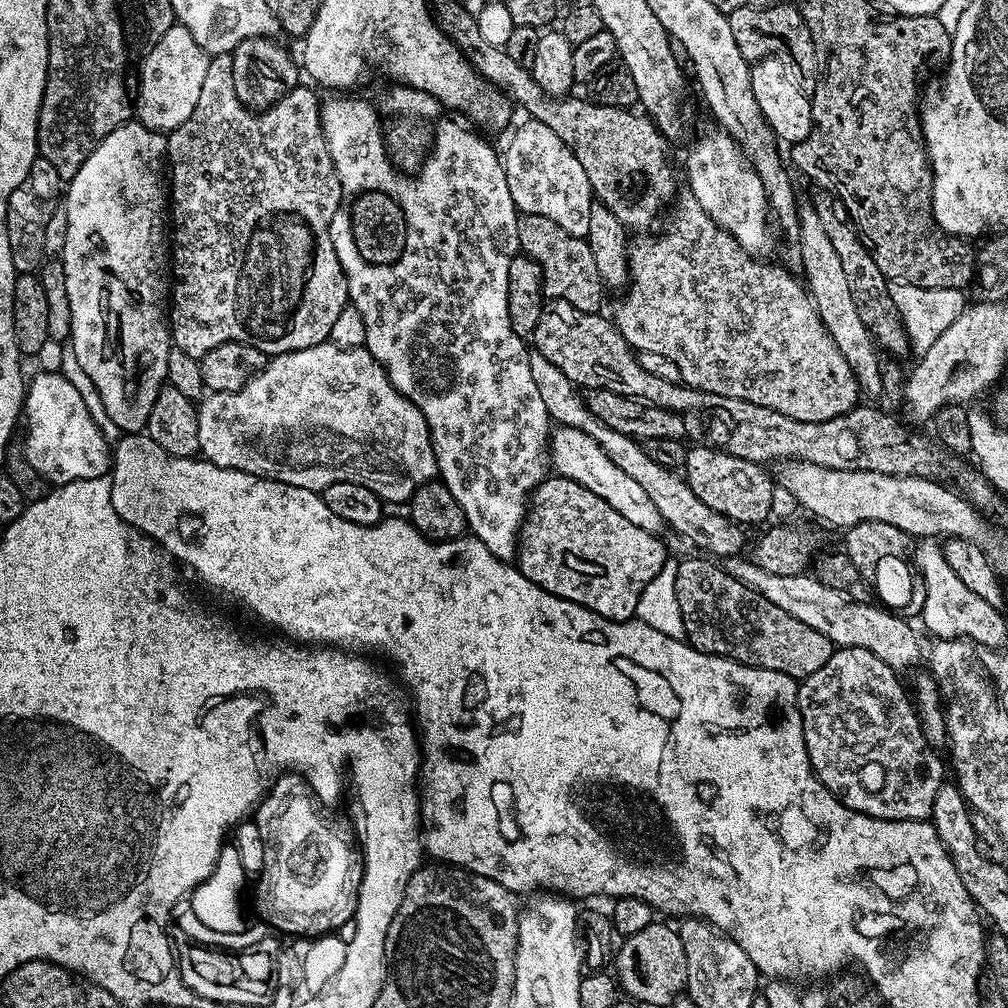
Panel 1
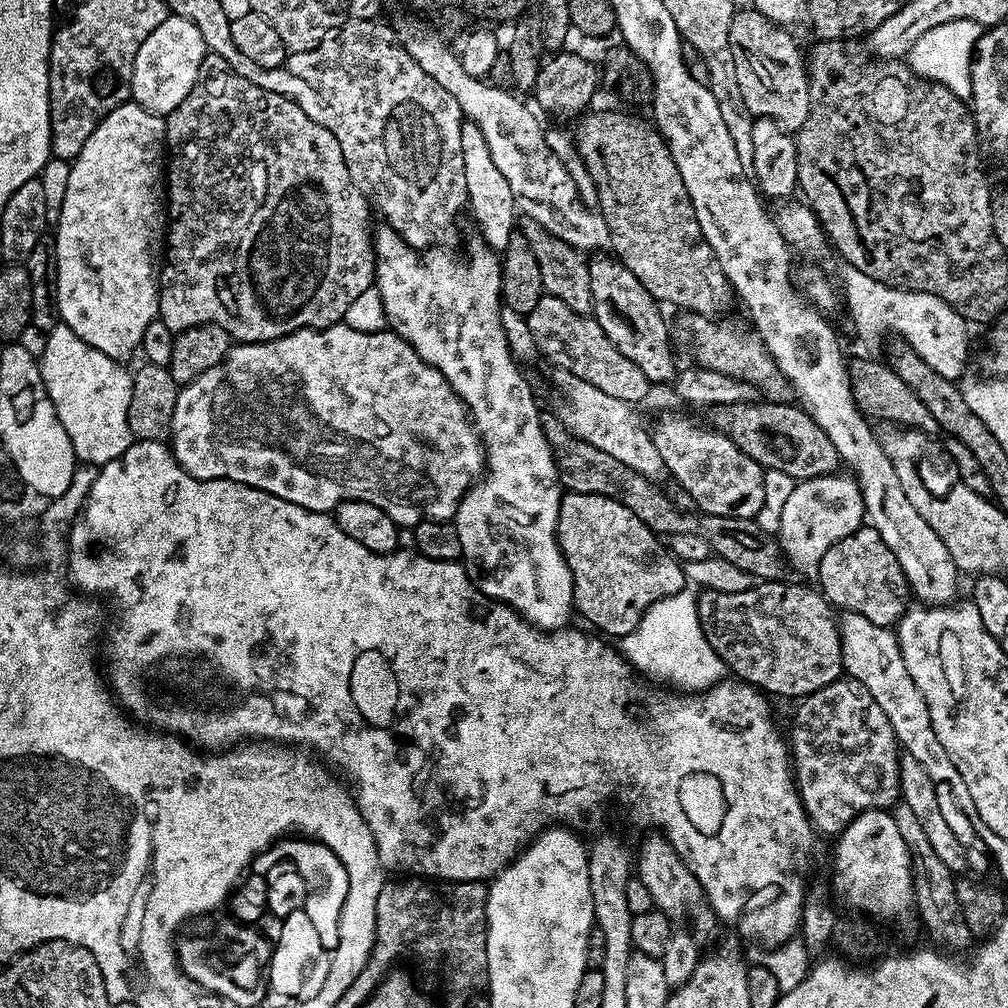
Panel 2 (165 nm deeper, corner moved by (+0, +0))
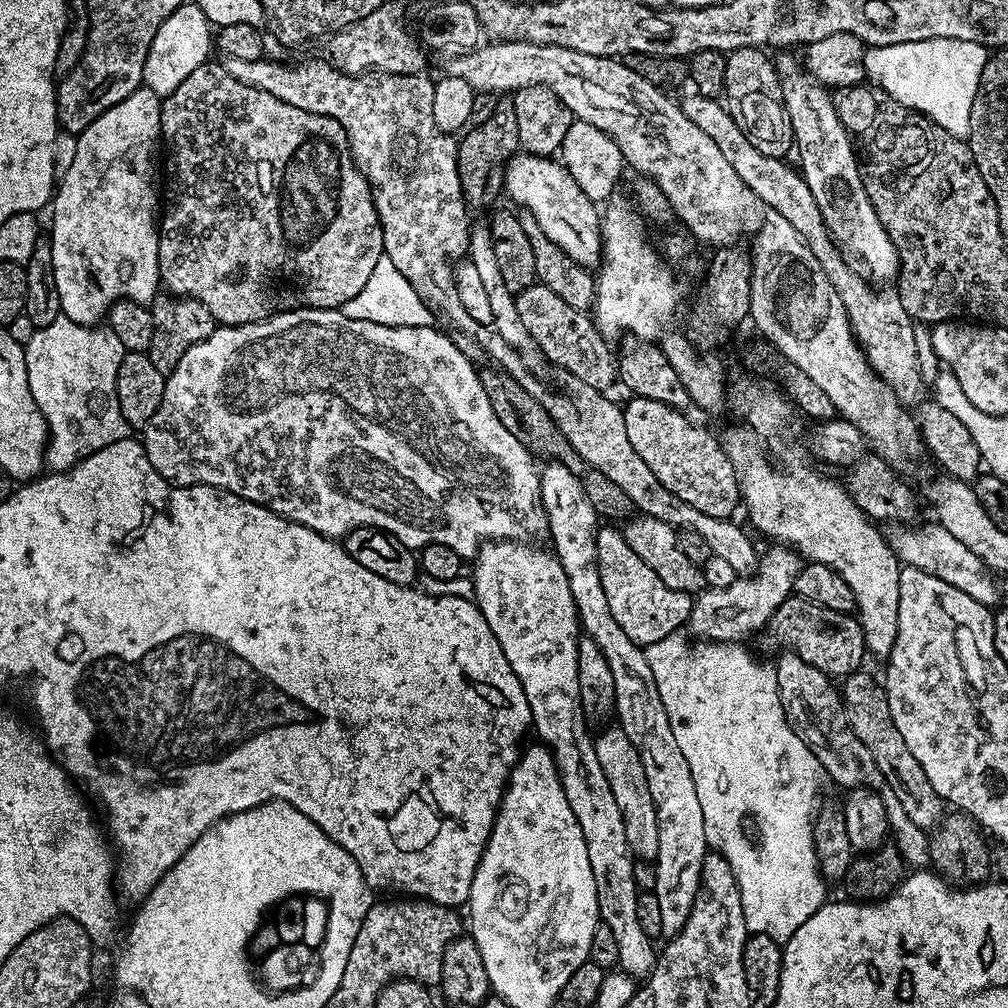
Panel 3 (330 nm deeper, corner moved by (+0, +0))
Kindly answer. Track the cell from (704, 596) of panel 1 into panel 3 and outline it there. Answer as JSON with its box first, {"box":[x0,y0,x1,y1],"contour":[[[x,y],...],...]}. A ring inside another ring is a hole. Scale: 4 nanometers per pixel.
{"box":[770,594,866,678],"contour":[[[793,594],[782,602],[782,606],[778,606],[770,621],[771,628],[773,634],[785,644],[783,647],[787,651],[795,652],[802,662],[810,662],[810,666],[818,666],[818,670],[822,670],[829,678],[843,678],[861,671],[863,664],[860,663],[866,657],[866,649],[864,631],[855,615],[830,612]]]}

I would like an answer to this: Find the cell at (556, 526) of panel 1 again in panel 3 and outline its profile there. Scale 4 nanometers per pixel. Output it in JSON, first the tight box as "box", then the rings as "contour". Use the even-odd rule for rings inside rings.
{"box":[597,527,693,646],"contour":[[[601,527],[597,538],[597,564],[600,567],[602,589],[609,599],[610,613],[623,633],[634,643],[647,646],[662,642],[672,632],[680,632],[689,623],[693,597],[686,592],[675,592],[630,550],[623,531]]]}

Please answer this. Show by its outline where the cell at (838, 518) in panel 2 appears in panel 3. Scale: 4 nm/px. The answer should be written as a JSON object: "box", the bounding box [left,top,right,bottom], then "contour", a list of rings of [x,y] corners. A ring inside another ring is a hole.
{"box":[690,546,802,642],"contour":[[[772,546],[768,553],[758,560],[758,571],[753,580],[738,578],[725,589],[705,587],[692,602],[690,617],[691,635],[708,642],[740,642],[743,636],[756,632],[767,625],[782,606],[782,602],[793,595],[796,576],[800,573],[802,560],[791,547]]]}

